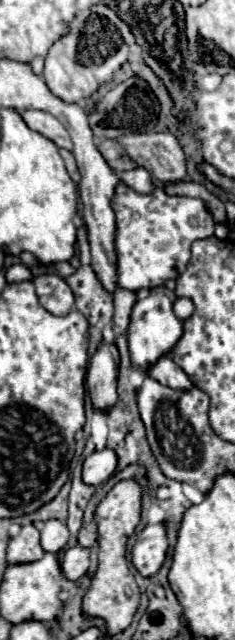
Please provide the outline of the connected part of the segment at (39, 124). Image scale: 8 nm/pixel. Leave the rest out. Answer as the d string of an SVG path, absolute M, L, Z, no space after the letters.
M20 111L20 115L24 117L24 121L30 129L34 129L34 131L42 133L44 137L52 139L58 147L72 151L74 145L70 141L70 135L56 117L52 117L50 113L44 113L44 111Z

